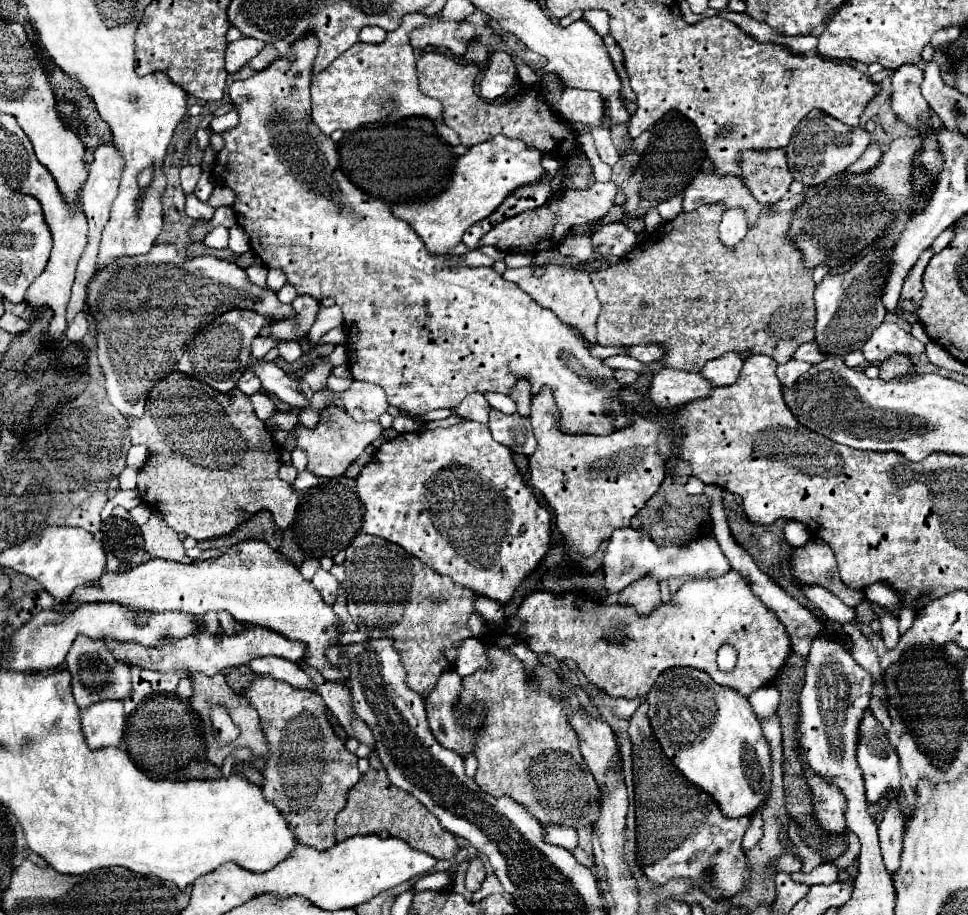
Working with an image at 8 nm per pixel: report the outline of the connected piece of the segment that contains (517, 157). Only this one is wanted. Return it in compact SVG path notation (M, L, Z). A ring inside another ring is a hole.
M496 136L488 142L470 146L466 154L456 158L450 180L440 194L414 202L392 204L390 210L396 218L406 220L416 230L430 254L442 256L462 242L462 234L472 224L490 216L514 188L540 180L544 176L540 160L542 154L534 148L524 146L524 142Z

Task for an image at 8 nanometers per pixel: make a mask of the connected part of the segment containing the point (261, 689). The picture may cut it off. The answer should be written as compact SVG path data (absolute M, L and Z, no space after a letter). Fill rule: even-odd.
M268 674L256 676L250 686L246 686L240 694L248 704L254 706L254 710L260 714L262 730L270 742L270 754L268 764L264 770L264 796L270 798L270 802L280 808L280 812L288 818L288 824L292 830L300 834L300 840L304 846L312 848L328 848L334 844L334 818L336 812L346 802L346 792L356 784L360 778L360 770L356 766L358 758L356 754L348 752L344 742L334 734L328 718L326 718L326 706L324 700L310 690L294 688L288 682L280 682Z

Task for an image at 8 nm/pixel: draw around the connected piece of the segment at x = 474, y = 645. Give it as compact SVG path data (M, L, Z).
M466 638L456 646L456 662L454 670L460 676L468 676L478 668L490 668L490 661L484 652L484 645L477 638Z

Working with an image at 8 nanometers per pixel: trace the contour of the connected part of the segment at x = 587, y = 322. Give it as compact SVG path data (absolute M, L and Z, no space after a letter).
M548 264L546 272L538 278L534 276L534 268L532 266L522 266L516 270L506 270L502 274L506 280L516 282L526 294L530 294L540 306L554 310L554 314L566 322L576 326L587 340L597 342L596 332L596 316L600 314L600 304L596 298L596 290L592 286L590 274L588 271L580 268L572 268L572 266L556 266L556 264Z

